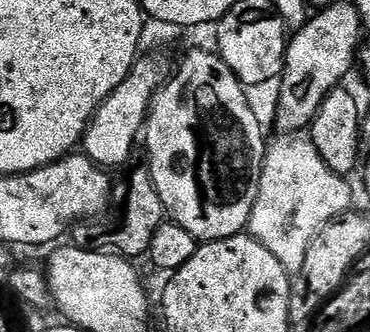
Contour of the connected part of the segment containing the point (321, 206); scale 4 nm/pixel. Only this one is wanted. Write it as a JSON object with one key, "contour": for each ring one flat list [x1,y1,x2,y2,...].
{"contour":[[285,134,268,145,265,162,261,166,259,194,251,210,247,229,260,244,267,246,283,270,295,274,303,270,307,246,336,216,354,207,350,181,337,176,319,158,312,139,305,134]]}

